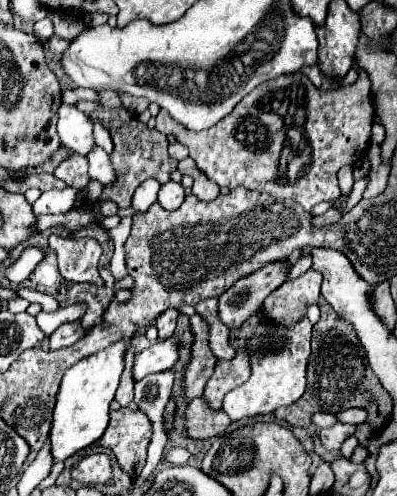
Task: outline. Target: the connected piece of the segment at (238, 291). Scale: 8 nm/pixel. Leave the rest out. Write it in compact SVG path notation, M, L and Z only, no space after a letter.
M282 258L234 282L220 296L220 304L218 304L220 320L230 330L240 328L246 322L246 318L250 318L252 312L256 312L256 308L262 306L266 296L286 282L288 272L290 272L288 260Z

